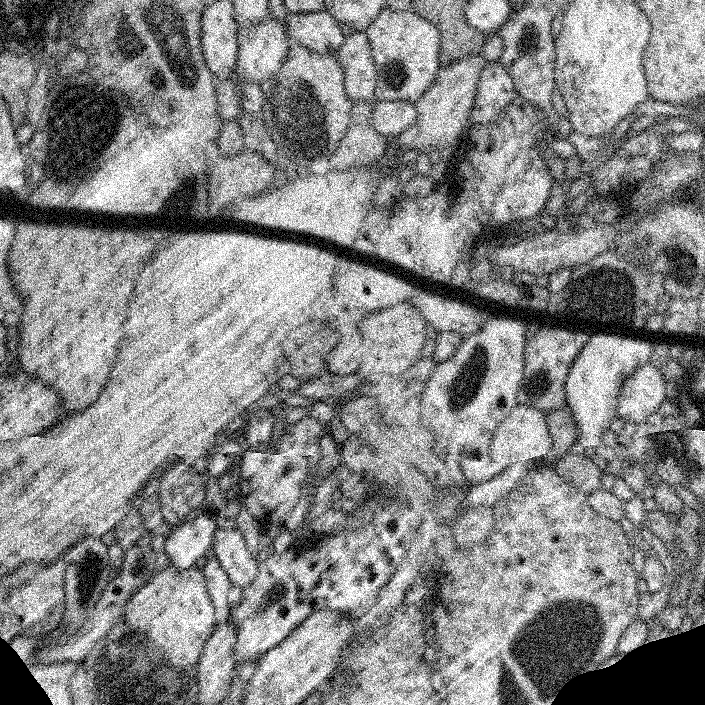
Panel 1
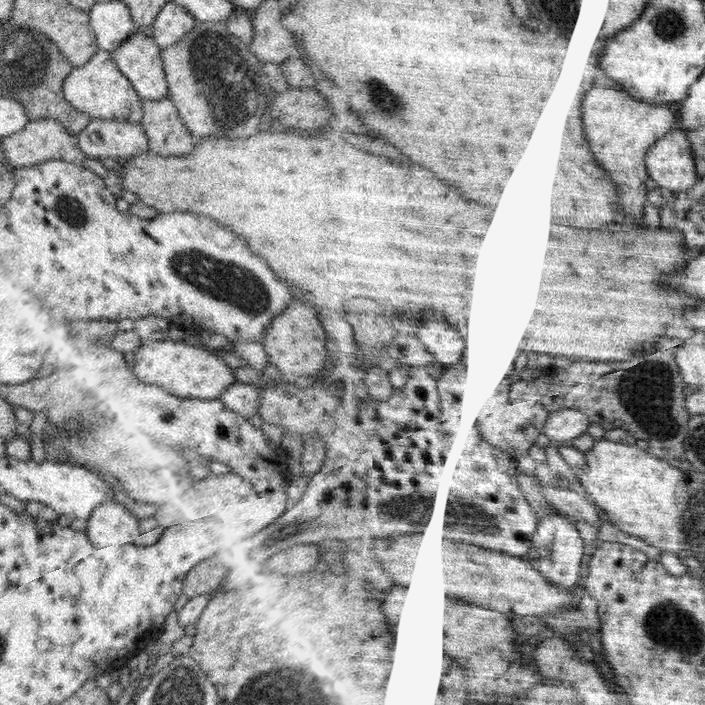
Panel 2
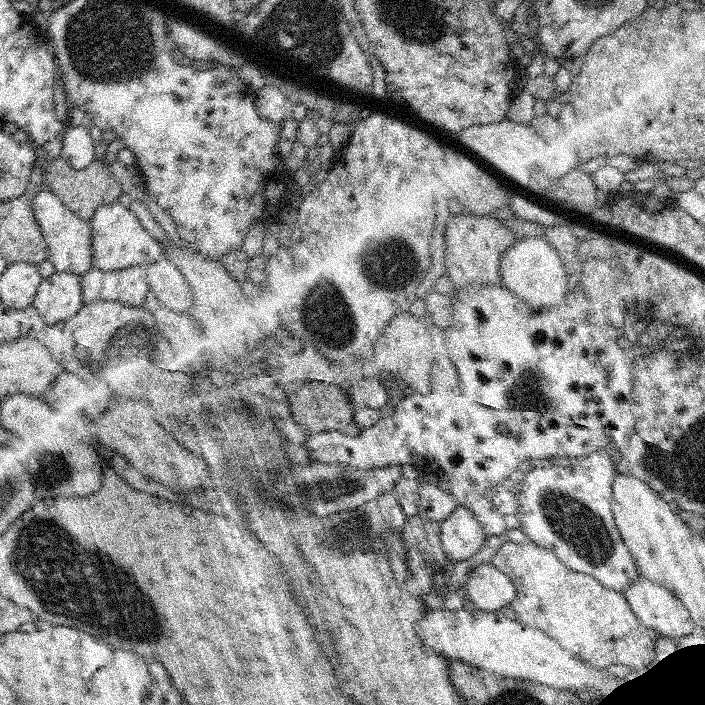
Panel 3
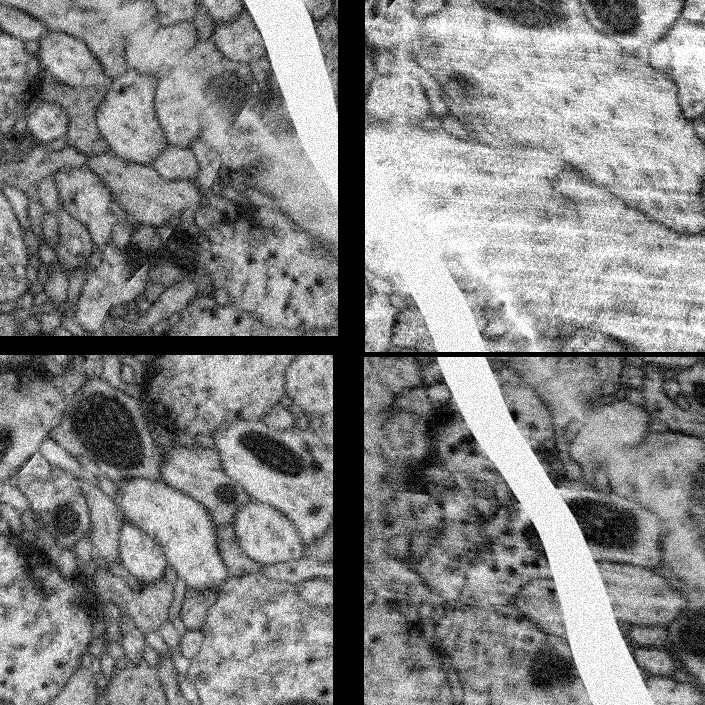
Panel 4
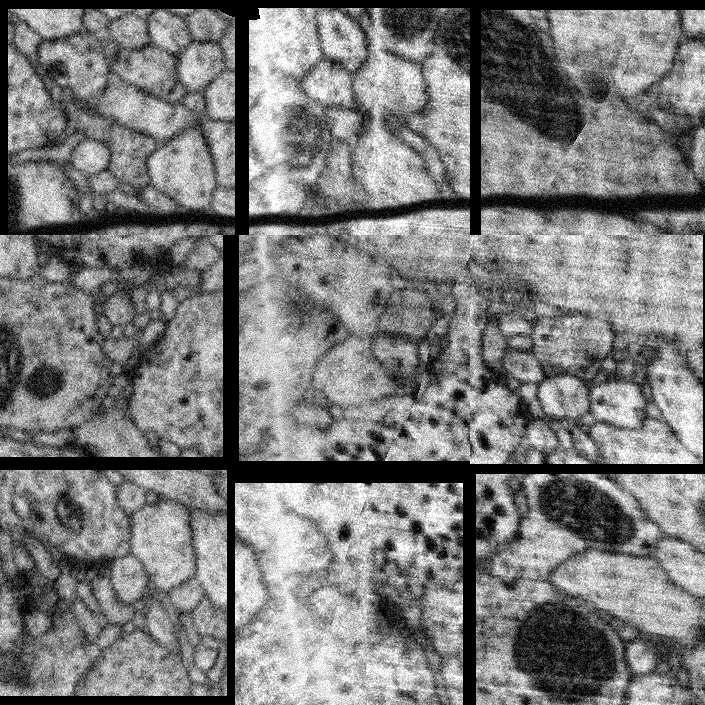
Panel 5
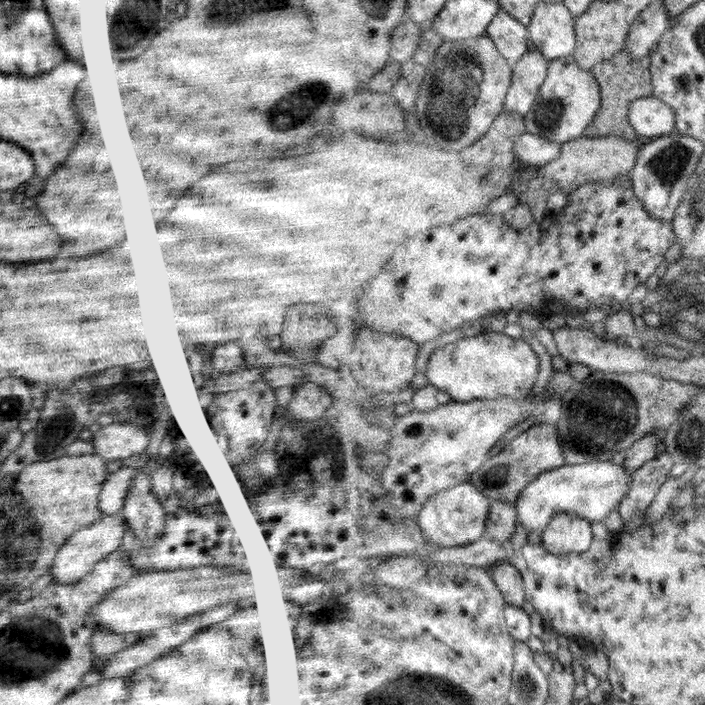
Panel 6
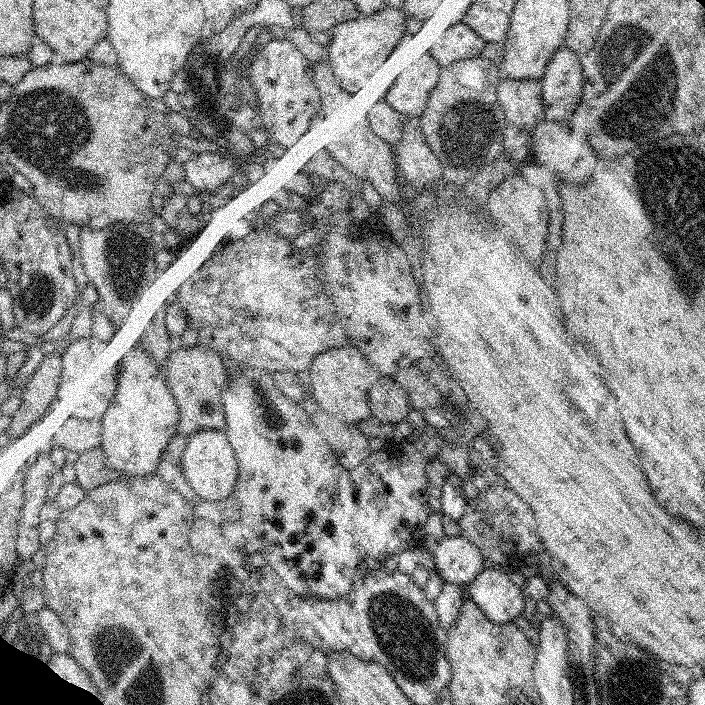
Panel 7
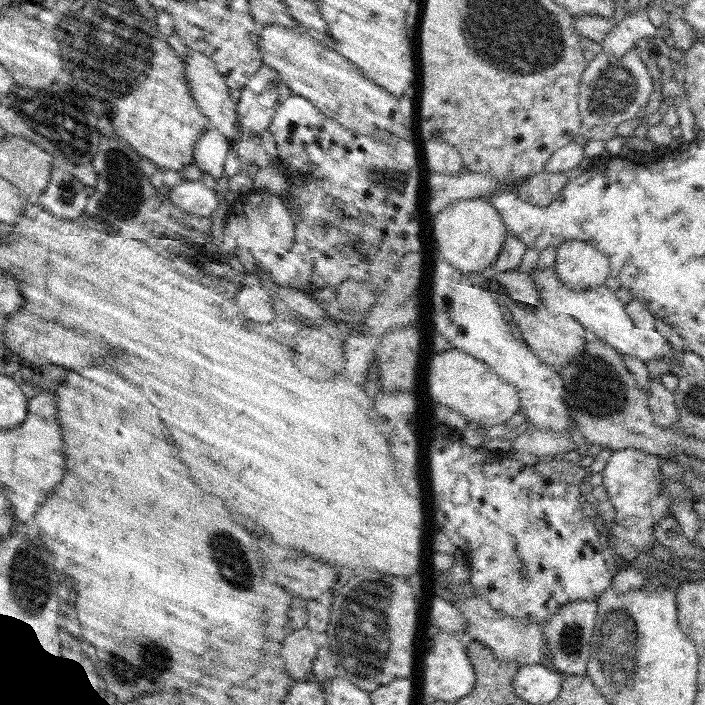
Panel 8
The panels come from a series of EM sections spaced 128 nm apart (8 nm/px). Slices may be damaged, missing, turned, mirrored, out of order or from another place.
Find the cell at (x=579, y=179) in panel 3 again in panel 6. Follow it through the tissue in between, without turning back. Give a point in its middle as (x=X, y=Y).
(x=509, y=581)

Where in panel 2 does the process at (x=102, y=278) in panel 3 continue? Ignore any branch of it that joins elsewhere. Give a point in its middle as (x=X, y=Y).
(x=140, y=58)

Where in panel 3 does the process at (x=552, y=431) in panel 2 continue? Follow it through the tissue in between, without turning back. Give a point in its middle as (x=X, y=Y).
(x=489, y=591)

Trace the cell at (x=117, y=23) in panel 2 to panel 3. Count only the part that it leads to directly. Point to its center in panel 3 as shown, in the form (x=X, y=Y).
(x=18, y=287)

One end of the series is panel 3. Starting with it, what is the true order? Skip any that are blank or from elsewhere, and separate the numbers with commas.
3, 5, 7, 4, 1, 6, 8, 2

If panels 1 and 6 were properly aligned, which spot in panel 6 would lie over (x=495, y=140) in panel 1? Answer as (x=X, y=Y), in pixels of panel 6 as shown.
(x=591, y=226)

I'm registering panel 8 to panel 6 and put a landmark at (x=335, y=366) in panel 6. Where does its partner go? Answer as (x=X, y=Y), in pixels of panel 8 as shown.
(x=364, y=329)

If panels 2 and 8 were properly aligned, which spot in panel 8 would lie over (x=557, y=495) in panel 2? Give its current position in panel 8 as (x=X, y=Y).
(x=243, y=140)

